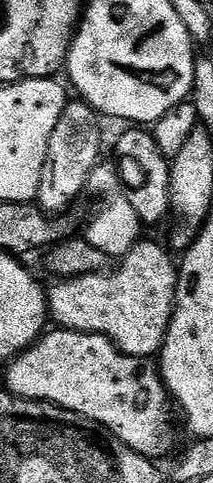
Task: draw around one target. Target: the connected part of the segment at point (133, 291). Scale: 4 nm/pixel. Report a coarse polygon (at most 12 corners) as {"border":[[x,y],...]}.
{"border":[[143,239],[115,273],[55,280],[55,326],[161,354],[178,294],[171,250]]}

